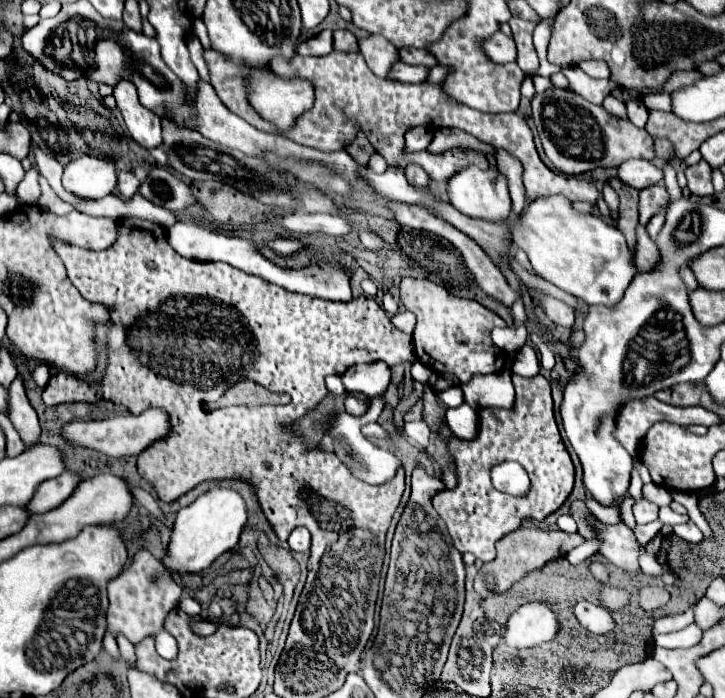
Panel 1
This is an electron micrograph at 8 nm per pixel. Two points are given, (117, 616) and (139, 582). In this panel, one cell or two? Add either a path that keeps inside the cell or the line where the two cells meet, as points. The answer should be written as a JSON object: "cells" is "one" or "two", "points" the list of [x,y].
{"cells":"one","points":[[135,601]]}

